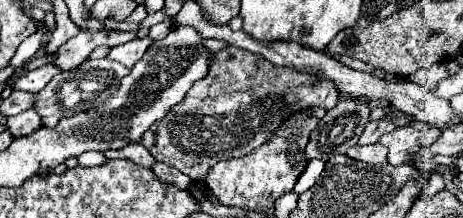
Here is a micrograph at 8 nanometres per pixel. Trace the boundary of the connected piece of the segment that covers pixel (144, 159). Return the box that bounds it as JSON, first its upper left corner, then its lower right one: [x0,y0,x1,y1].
[103,143,155,167]

